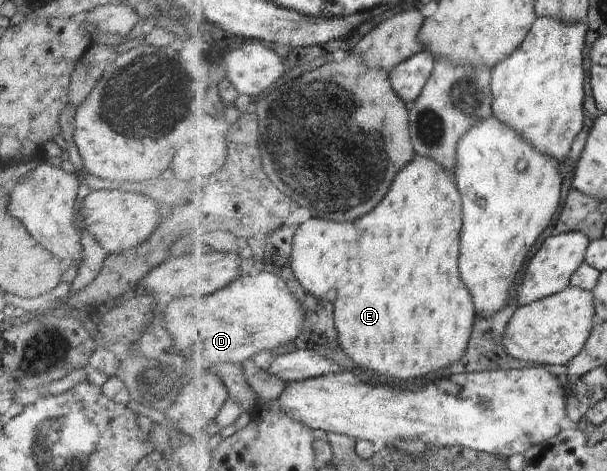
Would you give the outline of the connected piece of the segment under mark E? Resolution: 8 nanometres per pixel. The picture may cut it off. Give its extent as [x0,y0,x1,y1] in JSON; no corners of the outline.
[291,154,480,379]

